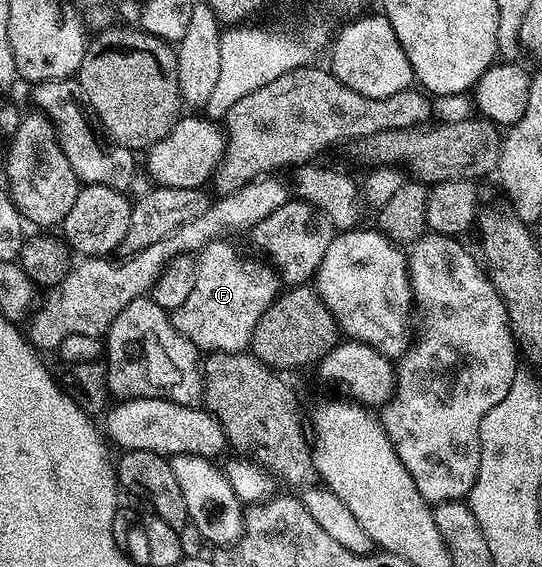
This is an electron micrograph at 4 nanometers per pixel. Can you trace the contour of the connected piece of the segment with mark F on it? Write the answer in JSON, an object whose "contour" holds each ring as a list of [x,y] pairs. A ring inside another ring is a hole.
{"contour":[[[231,240],[210,243],[198,255],[194,291],[182,307],[171,310],[174,327],[197,351],[242,353],[251,346],[254,327],[262,311],[270,307],[282,289],[282,281],[271,264],[243,261]]]}

